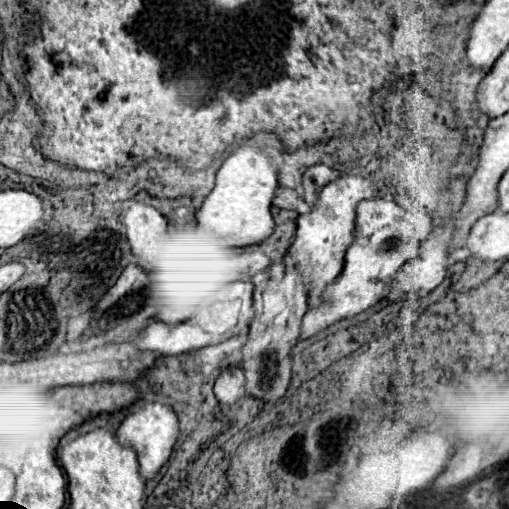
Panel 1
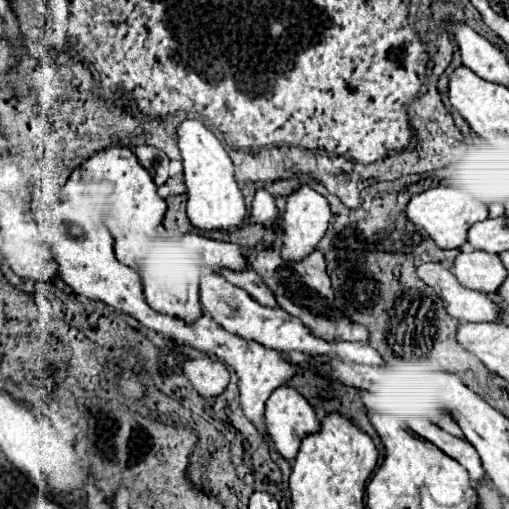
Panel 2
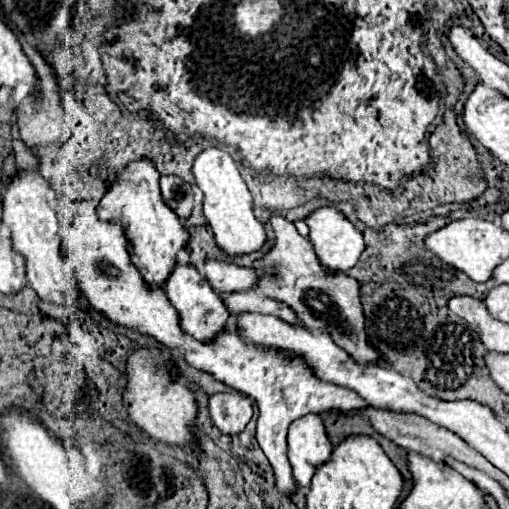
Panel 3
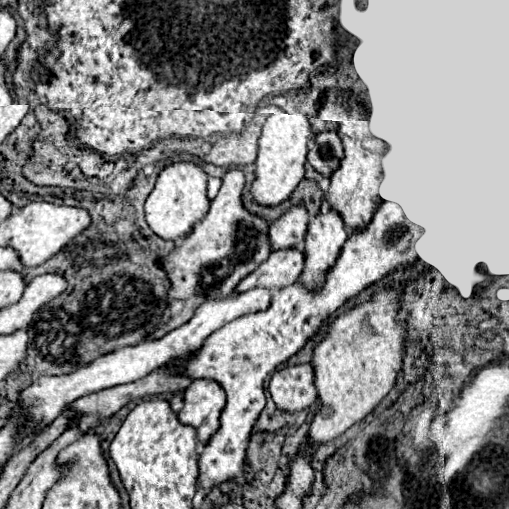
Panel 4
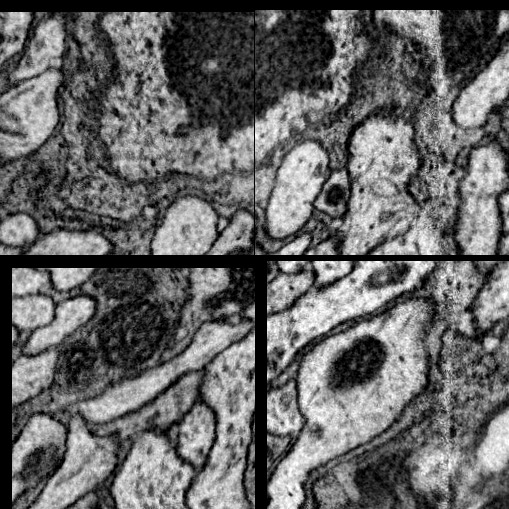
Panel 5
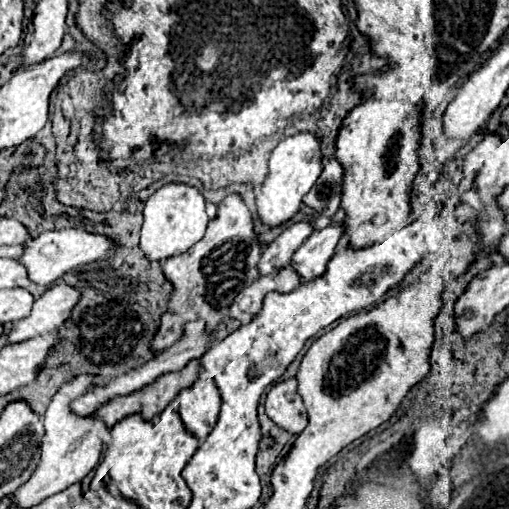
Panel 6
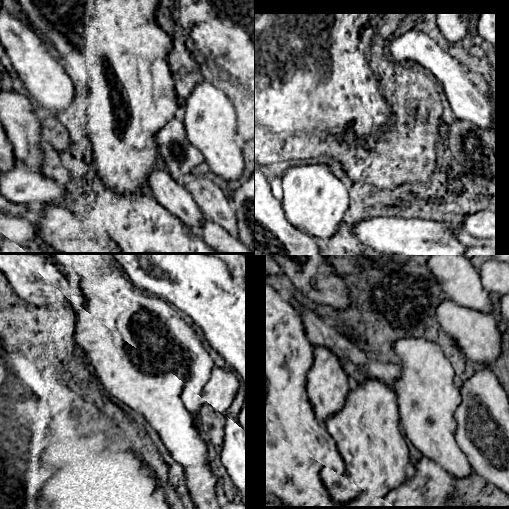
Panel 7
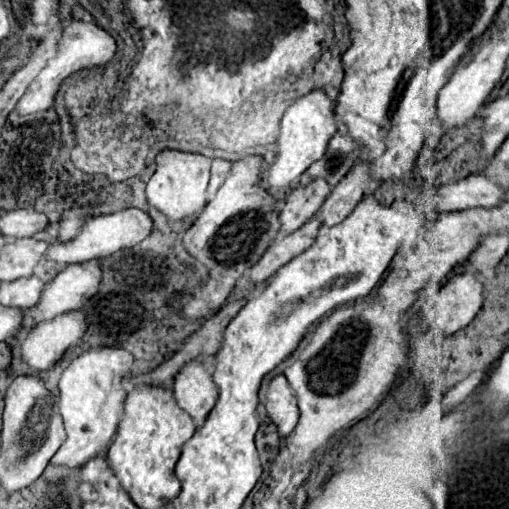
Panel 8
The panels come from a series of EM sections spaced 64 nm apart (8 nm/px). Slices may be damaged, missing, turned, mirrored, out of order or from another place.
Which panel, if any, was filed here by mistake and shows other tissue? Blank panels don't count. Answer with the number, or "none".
none

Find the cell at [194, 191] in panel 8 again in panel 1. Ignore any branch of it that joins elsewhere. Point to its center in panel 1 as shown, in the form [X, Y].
[148, 231]

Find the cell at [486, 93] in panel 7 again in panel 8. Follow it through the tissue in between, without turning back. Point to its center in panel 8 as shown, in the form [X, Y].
[83, 46]

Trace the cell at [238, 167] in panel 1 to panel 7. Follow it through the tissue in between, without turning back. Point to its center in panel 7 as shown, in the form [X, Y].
[210, 124]

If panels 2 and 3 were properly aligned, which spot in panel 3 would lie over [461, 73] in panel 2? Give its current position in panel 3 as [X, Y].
[483, 103]

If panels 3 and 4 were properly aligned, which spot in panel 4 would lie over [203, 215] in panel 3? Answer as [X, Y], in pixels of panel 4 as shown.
[301, 177]

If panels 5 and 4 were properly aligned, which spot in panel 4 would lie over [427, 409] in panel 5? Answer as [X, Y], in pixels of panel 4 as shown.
[419, 369]

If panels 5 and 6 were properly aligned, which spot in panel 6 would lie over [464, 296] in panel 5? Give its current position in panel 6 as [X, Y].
[459, 289]

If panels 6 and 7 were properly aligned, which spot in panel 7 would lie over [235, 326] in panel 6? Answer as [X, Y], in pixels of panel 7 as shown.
[279, 292]

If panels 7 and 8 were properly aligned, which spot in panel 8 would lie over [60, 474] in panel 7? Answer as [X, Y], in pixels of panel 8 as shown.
[412, 489]

